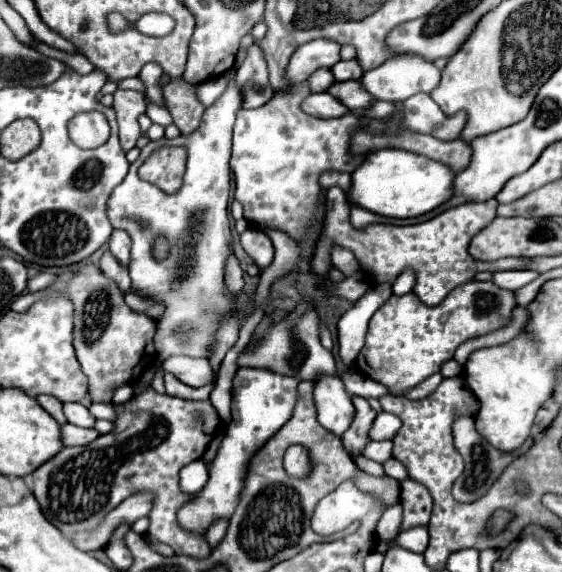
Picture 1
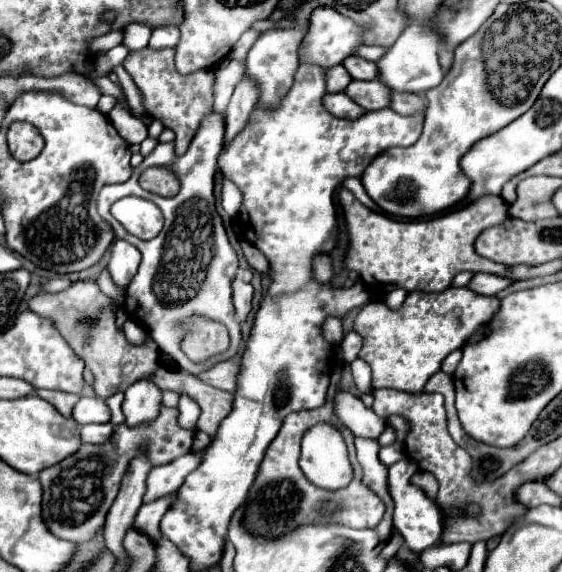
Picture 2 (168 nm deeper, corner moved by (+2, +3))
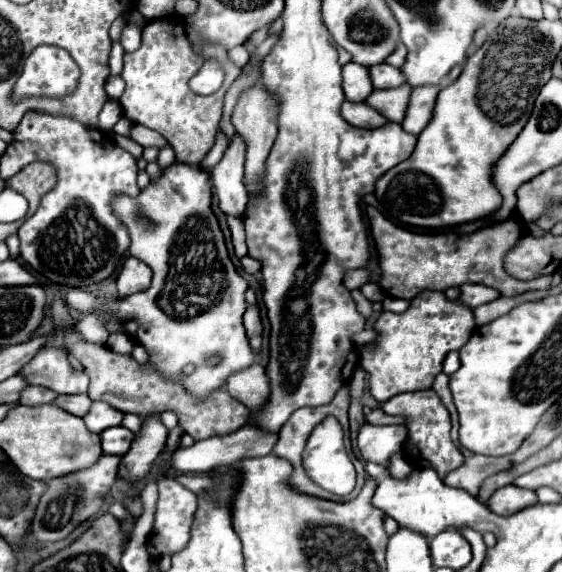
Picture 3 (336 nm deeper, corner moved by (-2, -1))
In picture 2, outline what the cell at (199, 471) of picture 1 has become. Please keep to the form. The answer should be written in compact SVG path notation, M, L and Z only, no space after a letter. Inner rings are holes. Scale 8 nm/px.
M161 497L153 503L143 503L143 507L139 507L139 511L137 511L133 525L139 533L147 535L153 543L157 543L163 537L159 531L159 521L165 515L169 503L171 503L171 497Z

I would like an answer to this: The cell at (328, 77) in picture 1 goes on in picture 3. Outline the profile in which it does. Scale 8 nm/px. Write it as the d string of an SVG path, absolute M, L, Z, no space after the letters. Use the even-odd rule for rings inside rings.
M347 63L343 67L343 91L349 101L365 101L373 91L367 69L357 63Z

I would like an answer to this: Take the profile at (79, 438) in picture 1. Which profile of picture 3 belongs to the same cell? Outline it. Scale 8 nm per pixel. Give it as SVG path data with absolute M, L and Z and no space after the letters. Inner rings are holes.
M121 425L117 427L109 427L103 433L99 433L101 439L101 449L103 453L113 453L113 455L125 455L131 441L133 441L133 433Z

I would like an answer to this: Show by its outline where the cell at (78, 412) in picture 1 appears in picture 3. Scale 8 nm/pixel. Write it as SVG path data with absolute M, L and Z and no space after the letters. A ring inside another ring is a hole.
M93 401L89 413L83 417L87 429L93 431L93 433L101 433L103 429L121 425L121 419L123 419L123 413L113 409L113 407L109 407L103 401Z

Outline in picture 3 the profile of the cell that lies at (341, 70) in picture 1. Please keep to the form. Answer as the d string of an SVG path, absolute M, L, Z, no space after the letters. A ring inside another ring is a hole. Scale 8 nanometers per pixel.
M381 63L377 67L369 67L369 75L373 81L375 89L389 89L389 87L399 87L405 83L405 77L397 67L391 67L387 63Z

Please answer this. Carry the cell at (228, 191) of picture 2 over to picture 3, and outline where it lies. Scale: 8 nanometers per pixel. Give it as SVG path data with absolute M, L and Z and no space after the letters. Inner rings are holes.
M233 135L223 159L211 169L213 187L219 199L219 209L225 215L243 215L247 203L247 189L243 185L245 147L241 147L241 135Z

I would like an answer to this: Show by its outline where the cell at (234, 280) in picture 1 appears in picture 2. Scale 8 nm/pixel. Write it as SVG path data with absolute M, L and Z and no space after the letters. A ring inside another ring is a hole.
M237 277L233 281L233 303L241 321L245 321L247 315L251 313L251 299L253 299L253 287L249 283L243 283L241 277Z

